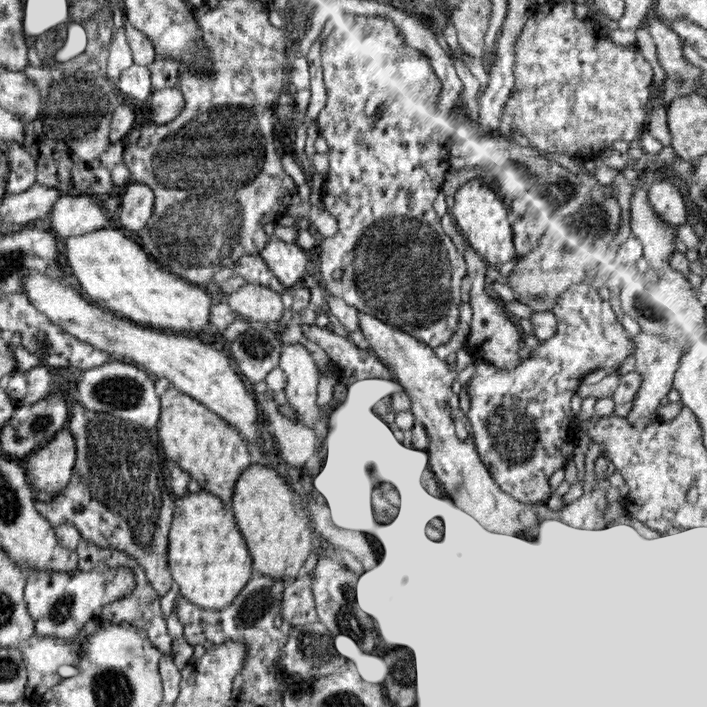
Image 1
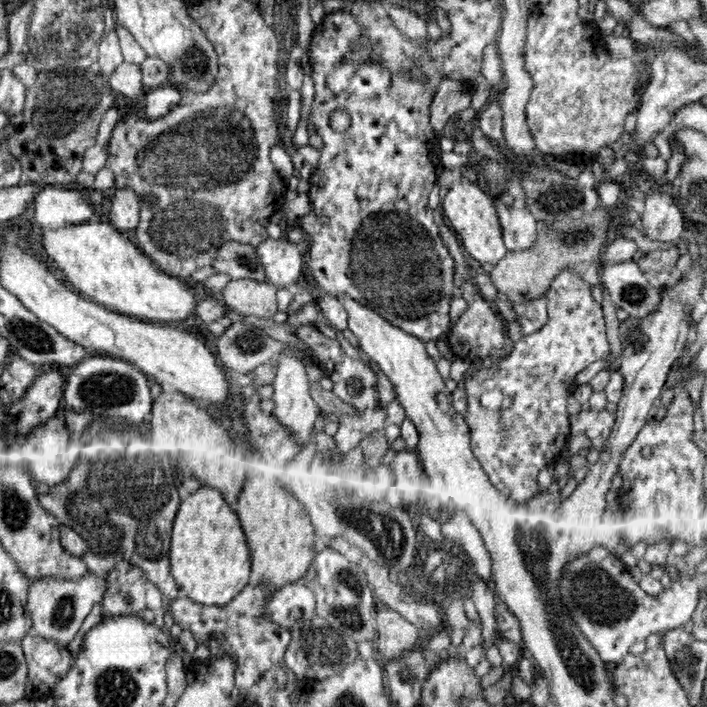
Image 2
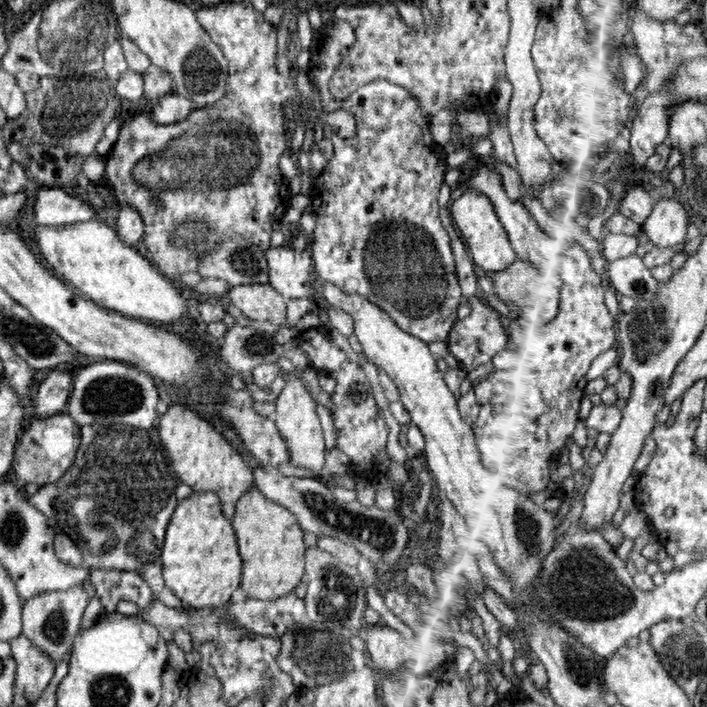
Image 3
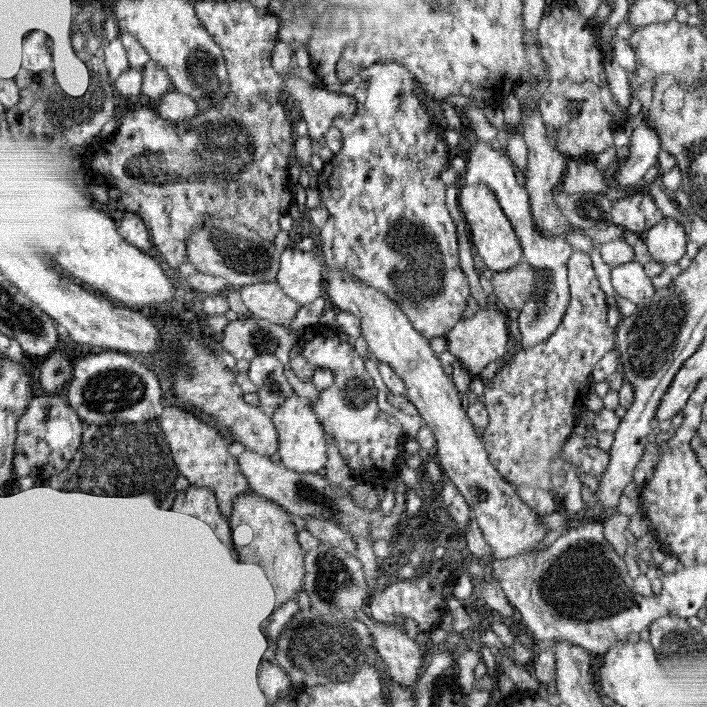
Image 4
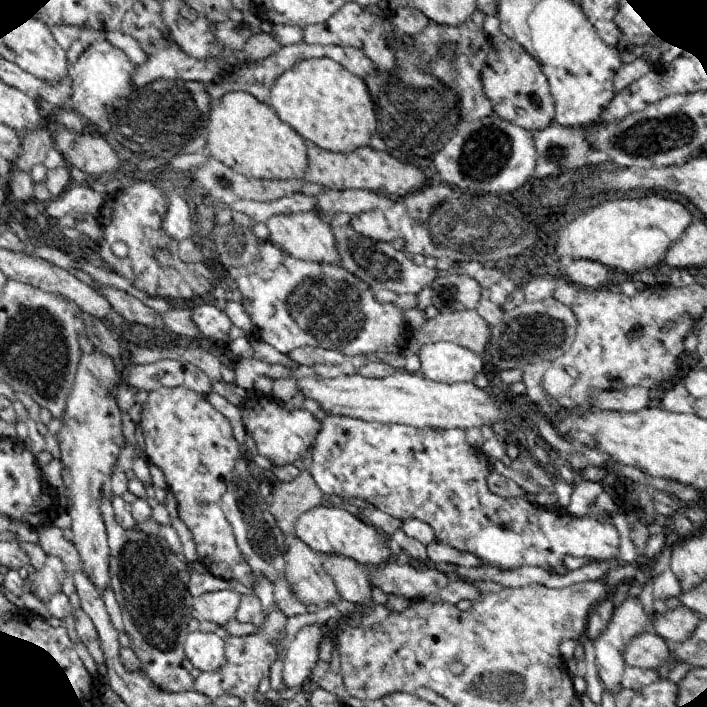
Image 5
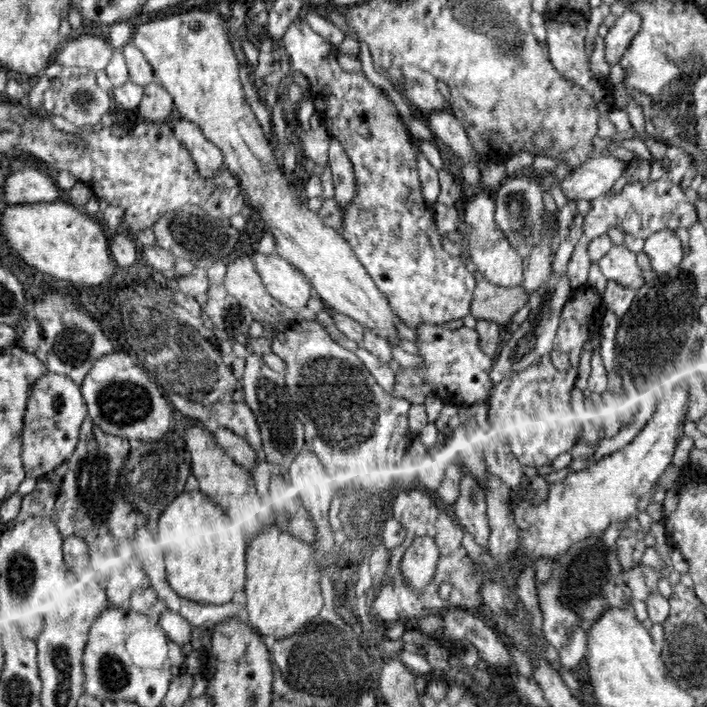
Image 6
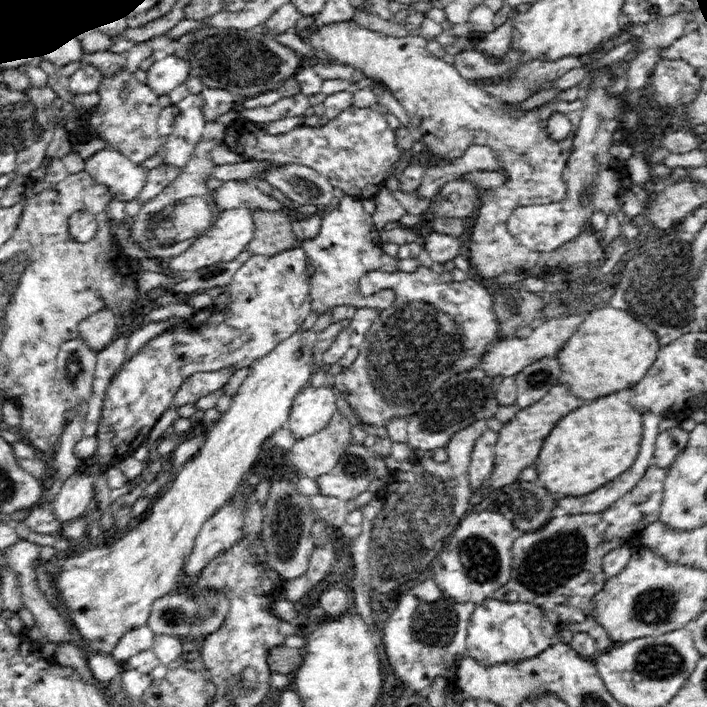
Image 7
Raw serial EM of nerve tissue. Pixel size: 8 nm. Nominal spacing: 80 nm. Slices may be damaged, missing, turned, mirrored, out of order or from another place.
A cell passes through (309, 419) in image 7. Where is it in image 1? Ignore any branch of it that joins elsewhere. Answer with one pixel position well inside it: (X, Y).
(288, 262)

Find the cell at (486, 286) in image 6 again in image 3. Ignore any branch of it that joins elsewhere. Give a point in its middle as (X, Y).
(520, 284)

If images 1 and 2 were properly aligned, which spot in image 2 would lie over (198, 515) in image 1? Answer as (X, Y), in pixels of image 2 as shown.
(200, 512)

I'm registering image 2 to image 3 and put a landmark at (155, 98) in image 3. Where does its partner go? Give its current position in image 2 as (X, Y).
(150, 92)

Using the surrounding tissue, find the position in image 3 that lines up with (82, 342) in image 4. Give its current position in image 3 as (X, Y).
(82, 352)

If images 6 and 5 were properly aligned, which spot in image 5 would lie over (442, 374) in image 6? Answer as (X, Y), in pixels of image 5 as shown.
(278, 404)

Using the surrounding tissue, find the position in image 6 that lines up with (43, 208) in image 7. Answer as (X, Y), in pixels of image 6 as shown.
(576, 108)

